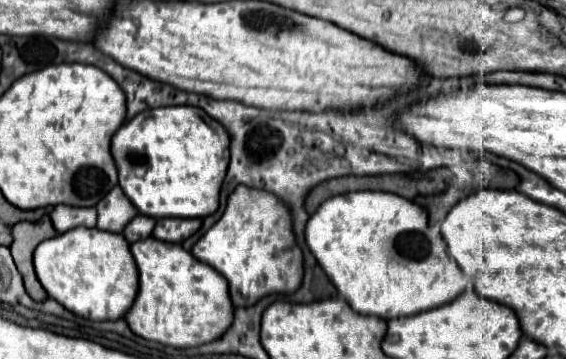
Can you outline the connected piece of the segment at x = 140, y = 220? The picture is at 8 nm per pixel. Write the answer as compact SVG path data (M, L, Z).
M136 215L136 217L128 223L128 227L122 231L122 235L126 237L128 243L136 243L138 239L146 239L146 237L152 235L154 223L156 223L156 219L152 219L152 217Z

